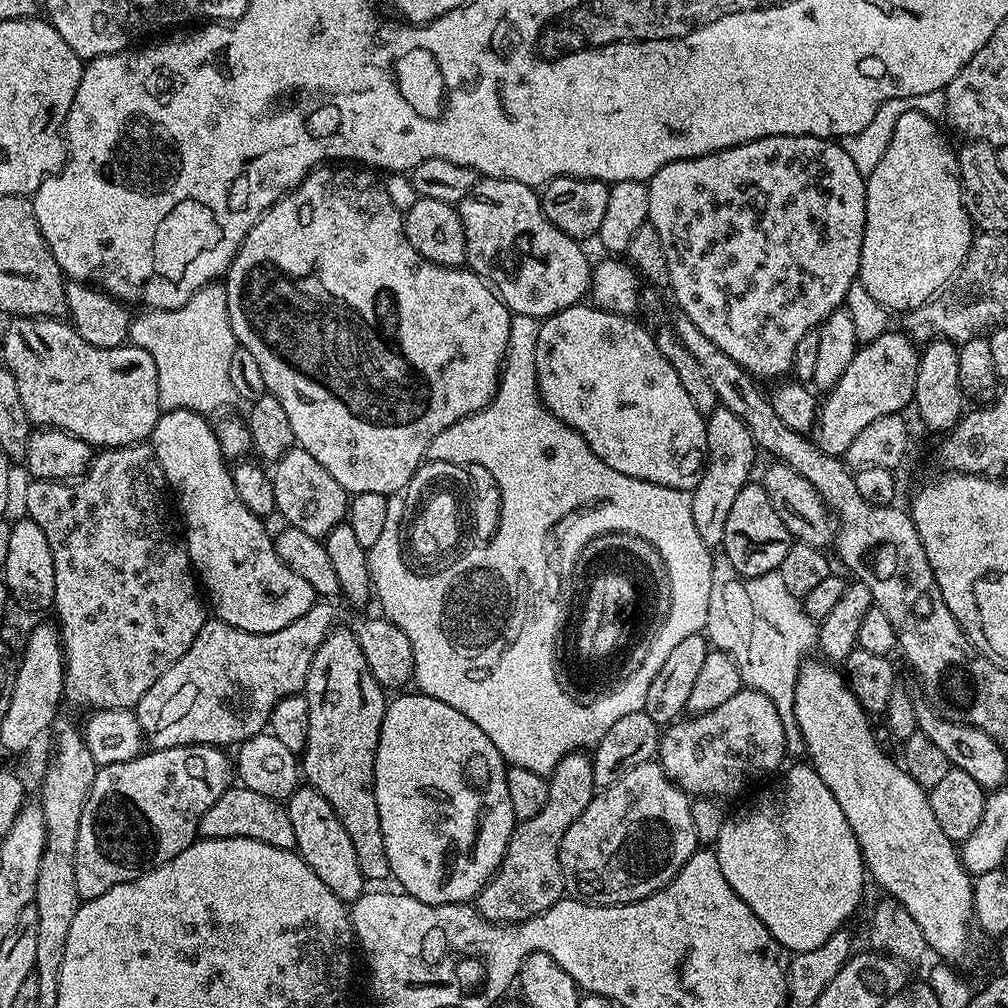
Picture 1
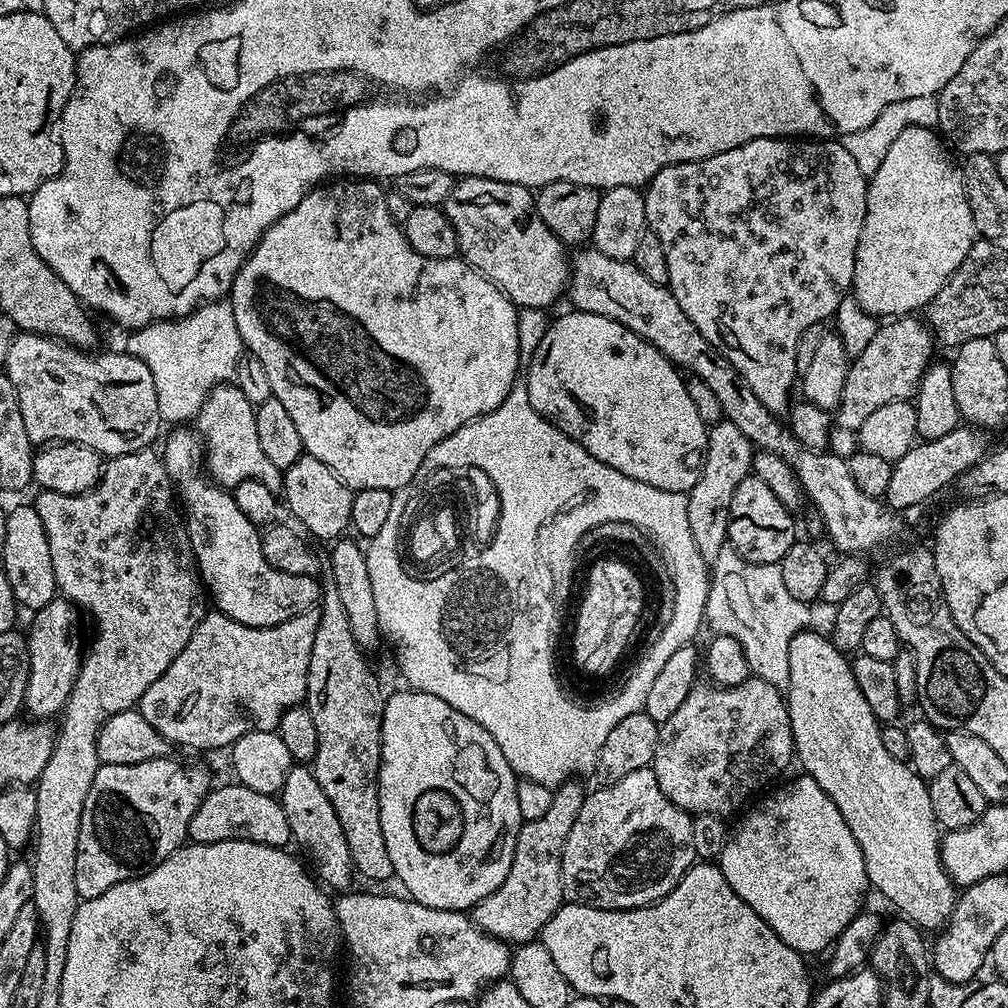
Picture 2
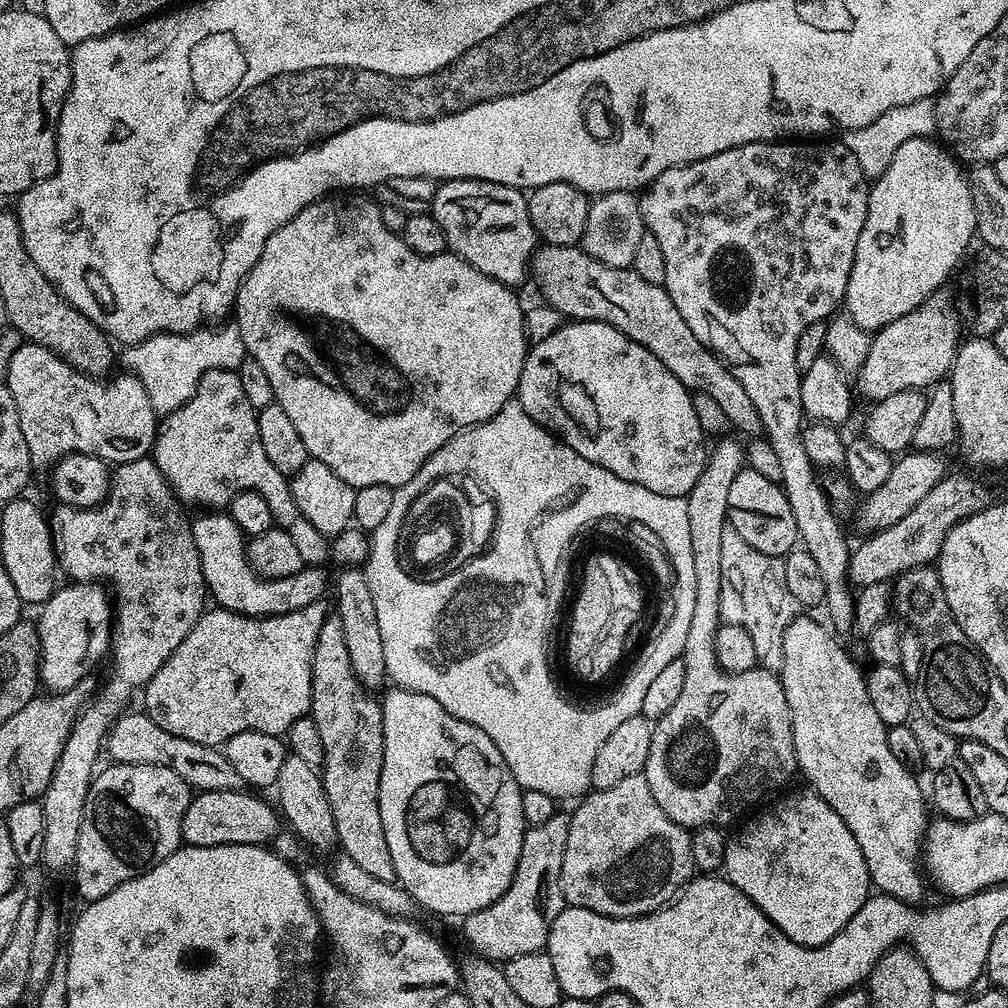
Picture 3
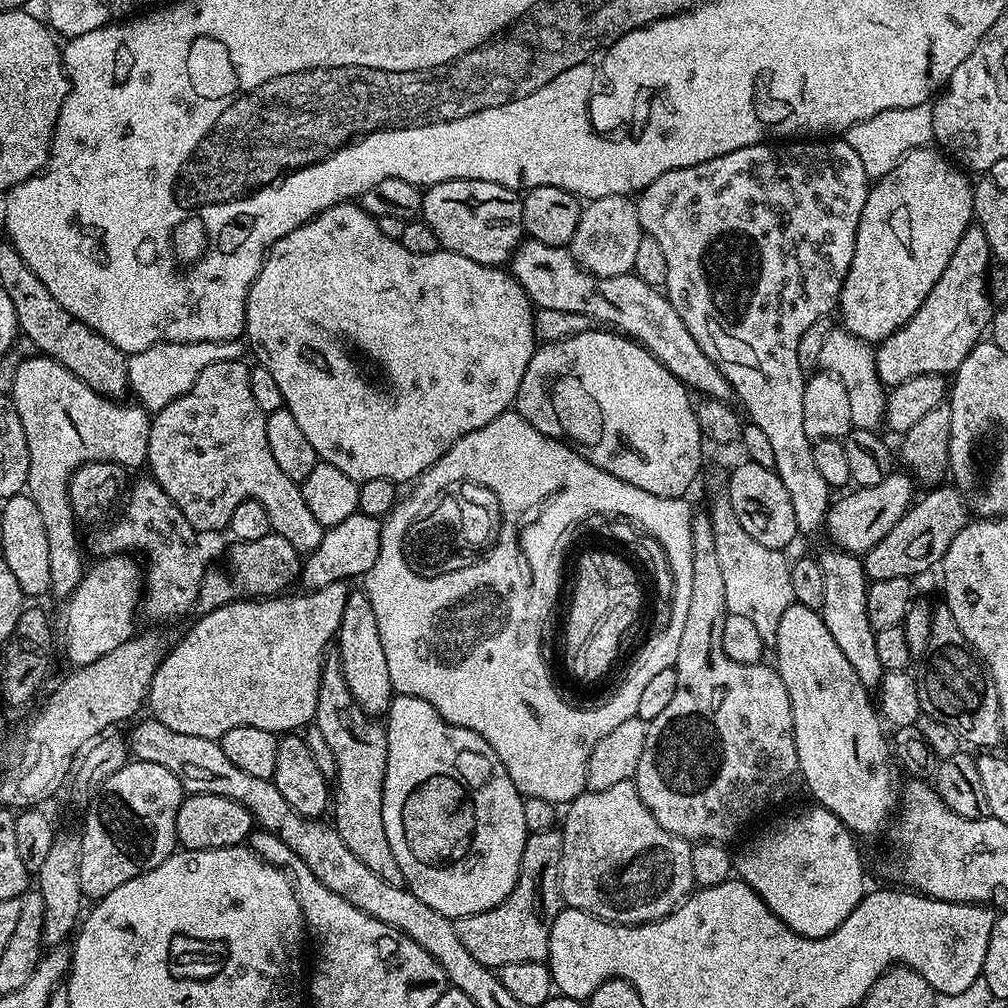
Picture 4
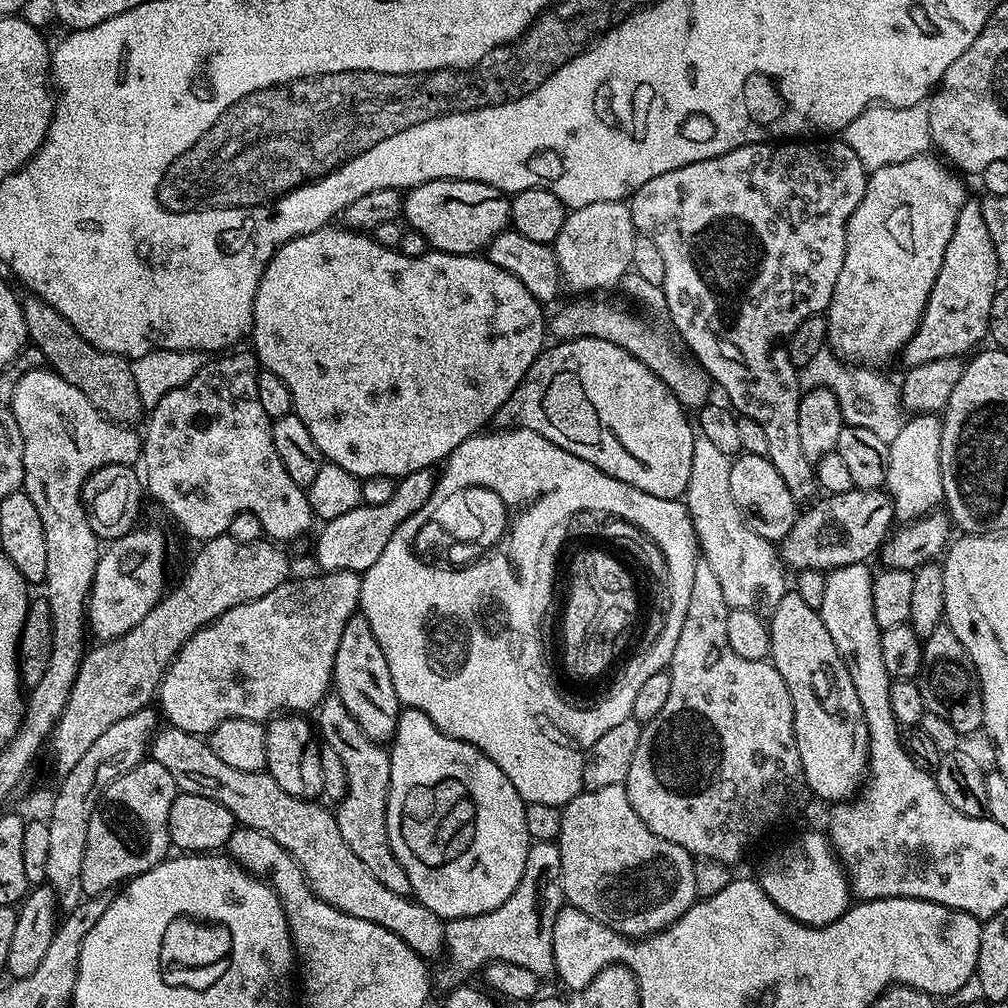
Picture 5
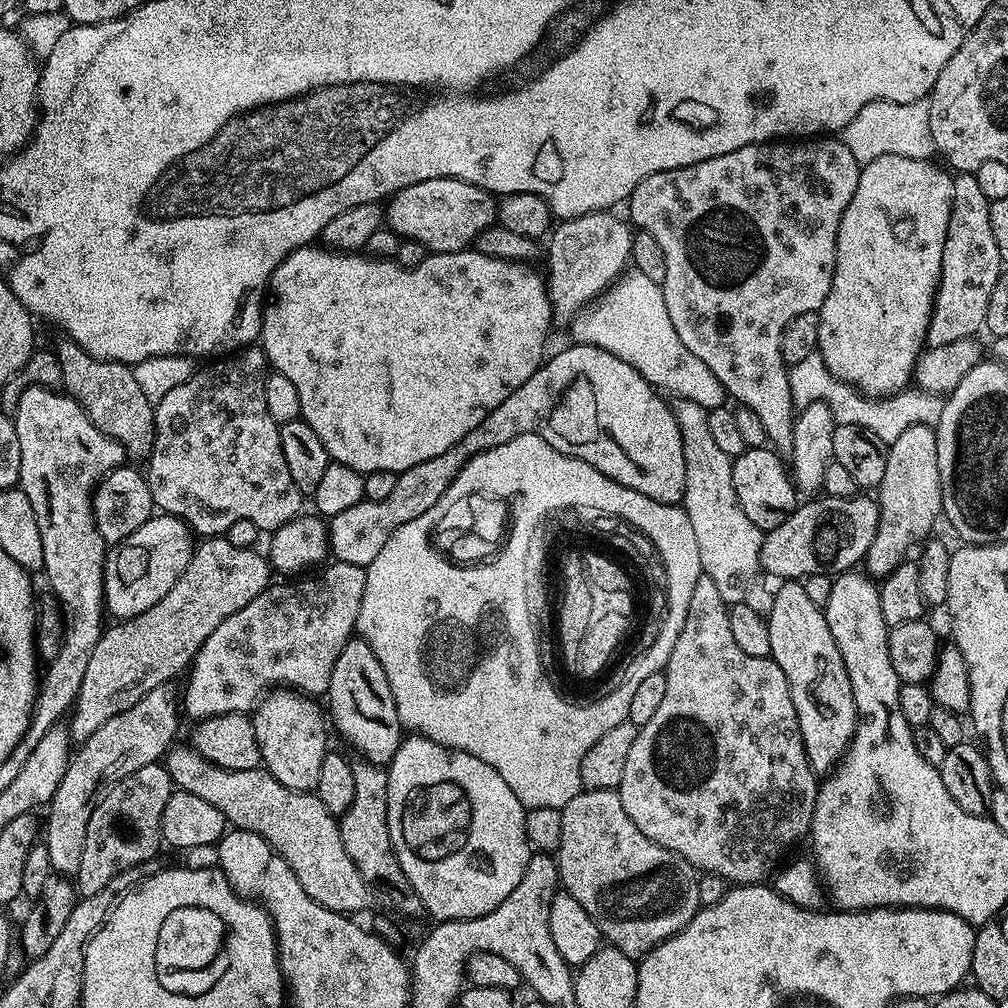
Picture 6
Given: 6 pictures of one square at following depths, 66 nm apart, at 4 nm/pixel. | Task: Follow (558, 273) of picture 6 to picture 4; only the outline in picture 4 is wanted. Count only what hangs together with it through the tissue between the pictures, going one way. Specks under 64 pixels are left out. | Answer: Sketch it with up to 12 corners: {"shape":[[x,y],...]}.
{"shape":[[635,199],[581,207],[570,251],[596,276],[632,272]]}

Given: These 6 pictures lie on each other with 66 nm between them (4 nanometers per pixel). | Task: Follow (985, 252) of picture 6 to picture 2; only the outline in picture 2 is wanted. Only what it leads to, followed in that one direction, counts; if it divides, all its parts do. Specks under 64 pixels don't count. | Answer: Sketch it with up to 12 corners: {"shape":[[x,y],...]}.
{"shape":[[889,319],[848,365],[837,425],[912,400],[933,363],[923,319]]}

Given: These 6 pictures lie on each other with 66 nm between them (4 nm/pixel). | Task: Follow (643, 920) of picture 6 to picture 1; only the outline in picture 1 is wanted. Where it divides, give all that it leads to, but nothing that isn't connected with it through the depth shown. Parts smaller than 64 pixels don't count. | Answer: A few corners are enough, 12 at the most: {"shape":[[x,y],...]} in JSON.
{"shape":[[659,763],[599,789],[562,838],[565,893],[629,904],[698,851]]}

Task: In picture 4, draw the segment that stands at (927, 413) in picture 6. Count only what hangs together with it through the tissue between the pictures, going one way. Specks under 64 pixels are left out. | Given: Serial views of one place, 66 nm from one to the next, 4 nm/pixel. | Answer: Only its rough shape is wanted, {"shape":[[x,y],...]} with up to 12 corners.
{"shape":[[833,326],[819,367],[846,386],[853,428],[881,427],[873,345]]}

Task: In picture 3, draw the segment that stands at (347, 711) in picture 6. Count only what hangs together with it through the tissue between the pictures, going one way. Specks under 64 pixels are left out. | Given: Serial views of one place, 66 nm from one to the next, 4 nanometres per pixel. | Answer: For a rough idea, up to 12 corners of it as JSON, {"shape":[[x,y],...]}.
{"shape":[[363,567],[337,580],[342,618],[351,665],[369,690],[388,671],[374,594]]}

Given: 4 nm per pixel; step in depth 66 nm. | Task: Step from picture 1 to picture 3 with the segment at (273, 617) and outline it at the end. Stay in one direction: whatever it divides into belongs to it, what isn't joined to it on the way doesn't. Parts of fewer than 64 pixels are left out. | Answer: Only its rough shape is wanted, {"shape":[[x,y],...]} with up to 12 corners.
{"shape":[[224,510],[192,520],[205,589],[243,616],[302,610],[325,569],[267,580]]}

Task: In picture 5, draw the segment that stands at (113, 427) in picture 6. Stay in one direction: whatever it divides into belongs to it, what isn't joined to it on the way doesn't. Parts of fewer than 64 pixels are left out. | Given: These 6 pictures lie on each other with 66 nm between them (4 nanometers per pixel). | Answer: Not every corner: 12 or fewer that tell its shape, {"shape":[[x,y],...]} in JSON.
{"shape":[[45,300],[22,303],[31,347],[115,424],[145,415],[125,357]]}

